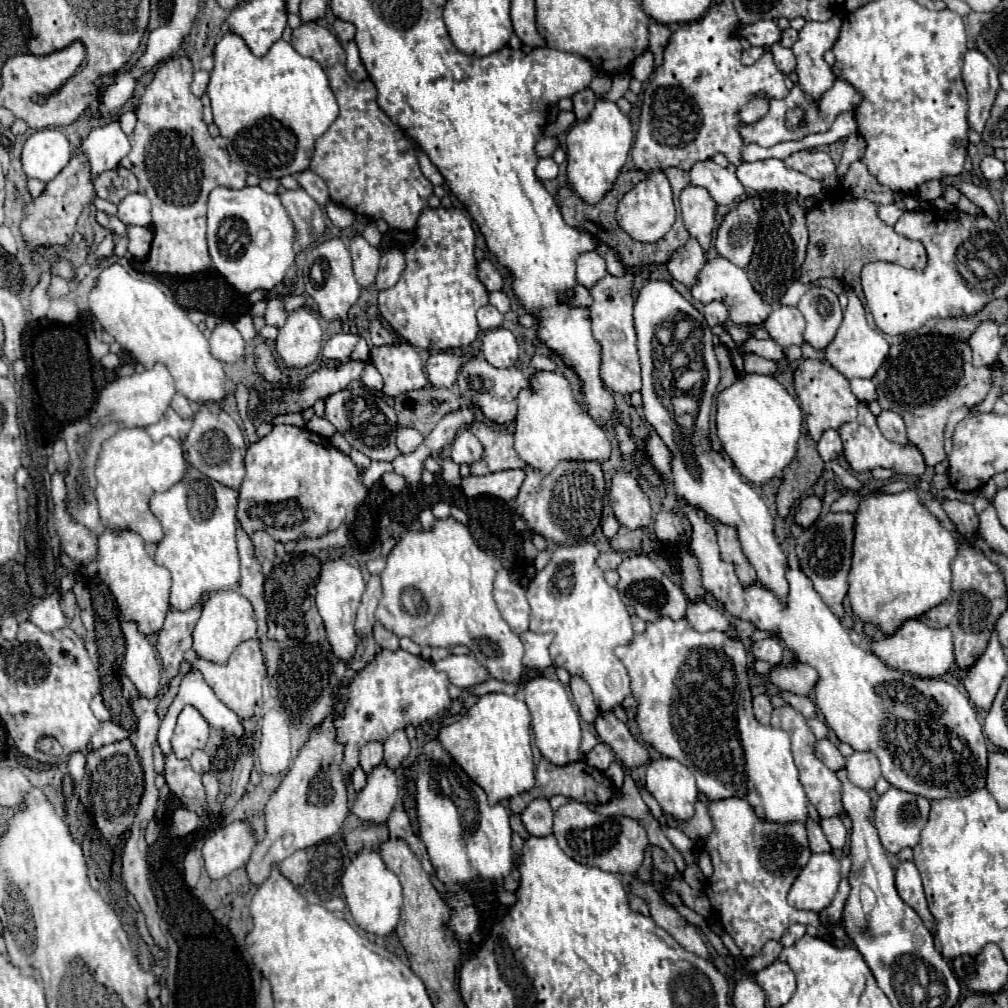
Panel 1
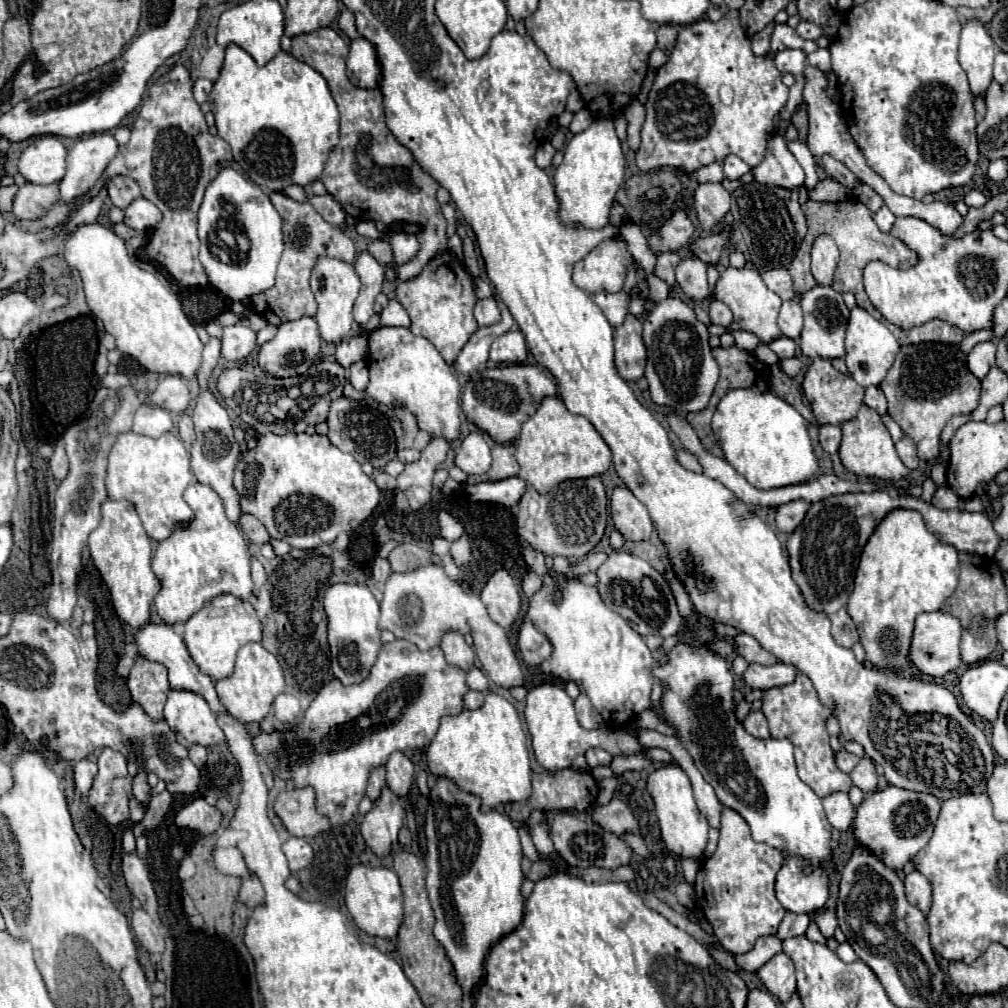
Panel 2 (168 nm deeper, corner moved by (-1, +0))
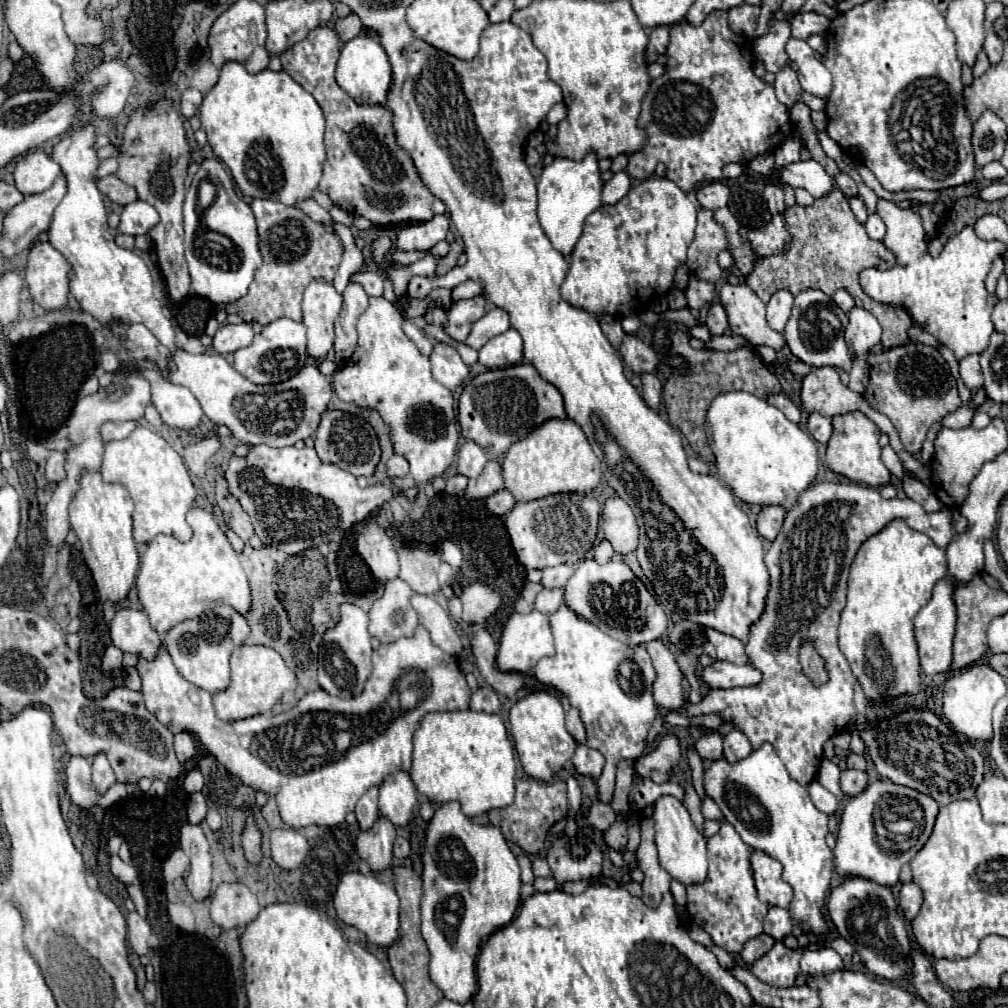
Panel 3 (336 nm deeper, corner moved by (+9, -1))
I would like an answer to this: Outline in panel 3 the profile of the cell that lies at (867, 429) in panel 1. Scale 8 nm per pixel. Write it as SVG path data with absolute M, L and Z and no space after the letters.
M852 411L852 413L832 417L832 427L834 427L834 431L828 441L826 459L824 459L828 469L848 477L850 481L866 483L870 487L886 485L890 481L890 471L886 469L886 465L880 459L880 451L882 451L878 445L880 429L876 427L876 423L872 423L864 413Z

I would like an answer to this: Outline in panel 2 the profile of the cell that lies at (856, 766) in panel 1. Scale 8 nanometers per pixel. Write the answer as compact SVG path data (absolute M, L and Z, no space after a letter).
M864 756L864 758L854 766L854 770L850 772L850 778L852 778L854 786L858 786L864 794L868 794L868 792L876 792L878 774L876 774L874 762L872 762L868 756Z

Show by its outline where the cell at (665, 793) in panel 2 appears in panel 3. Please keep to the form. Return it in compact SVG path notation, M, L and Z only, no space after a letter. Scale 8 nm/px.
M660 797L654 803L654 821L656 821L656 845L660 855L660 865L670 873L672 879L682 885L698 885L704 883L708 871L708 855L706 855L706 839L696 831L686 807L676 797Z

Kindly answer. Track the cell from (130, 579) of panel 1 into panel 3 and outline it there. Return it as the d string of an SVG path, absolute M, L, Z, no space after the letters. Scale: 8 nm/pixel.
M98 471L80 477L80 489L70 505L70 525L82 543L82 555L92 571L102 601L112 599L118 603L134 585L140 557L132 537L132 511L134 505L124 485L106 483Z

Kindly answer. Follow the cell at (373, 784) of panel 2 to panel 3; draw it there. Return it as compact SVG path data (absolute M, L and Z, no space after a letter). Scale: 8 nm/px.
M370 787L356 805L356 819L360 829L370 829L378 819L378 787Z

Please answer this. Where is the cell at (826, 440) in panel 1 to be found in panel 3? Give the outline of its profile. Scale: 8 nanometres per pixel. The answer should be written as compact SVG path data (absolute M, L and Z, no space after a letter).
M810 413L808 417L808 431L812 433L812 437L820 443L826 443L832 435L832 423L828 417L820 415L820 413Z

